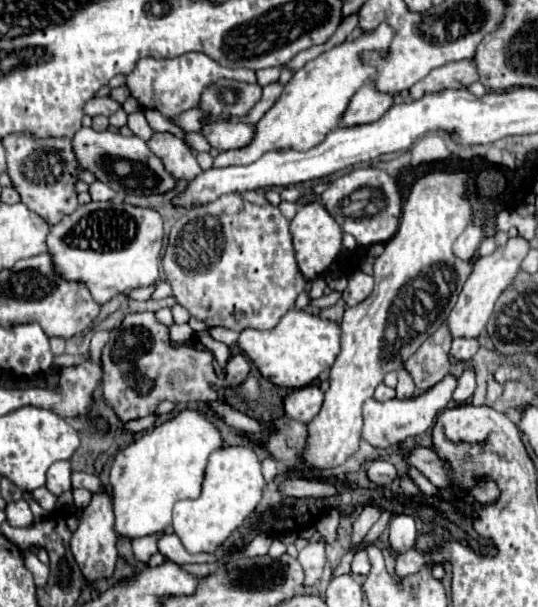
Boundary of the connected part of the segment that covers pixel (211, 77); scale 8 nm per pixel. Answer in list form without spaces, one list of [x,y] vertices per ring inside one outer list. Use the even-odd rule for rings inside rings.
[[[188,52],[178,58],[170,58],[170,60],[140,58],[136,68],[130,74],[126,74],[126,86],[130,90],[130,96],[138,100],[142,110],[158,110],[166,120],[174,120],[190,108],[200,108],[202,92],[208,86],[212,86],[212,82],[218,82],[220,78],[254,84],[256,72],[248,68],[226,68],[214,62],[212,58],[208,58],[206,54]]]

